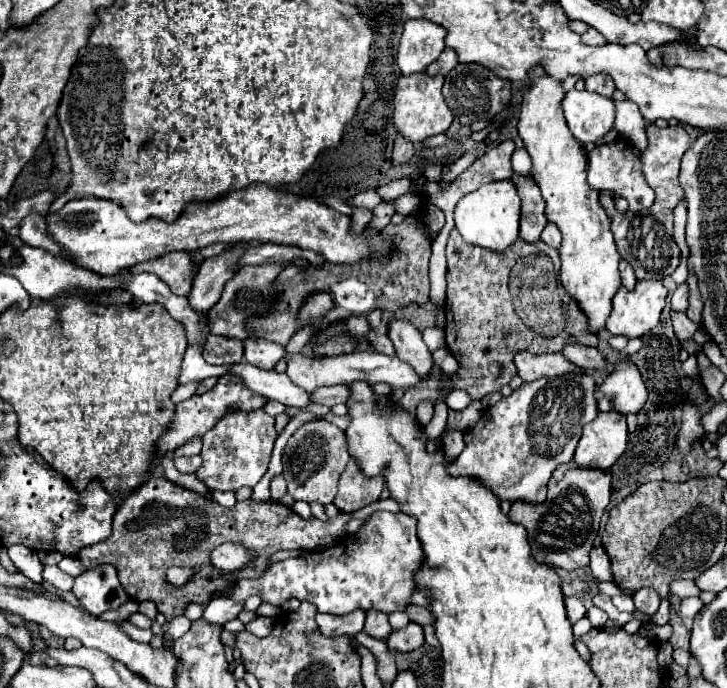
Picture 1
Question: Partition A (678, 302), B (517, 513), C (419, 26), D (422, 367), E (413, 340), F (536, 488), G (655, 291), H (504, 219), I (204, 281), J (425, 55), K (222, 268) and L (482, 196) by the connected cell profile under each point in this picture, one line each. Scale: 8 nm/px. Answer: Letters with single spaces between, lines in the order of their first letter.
A
B
C J
D E
F
G
H L
I K

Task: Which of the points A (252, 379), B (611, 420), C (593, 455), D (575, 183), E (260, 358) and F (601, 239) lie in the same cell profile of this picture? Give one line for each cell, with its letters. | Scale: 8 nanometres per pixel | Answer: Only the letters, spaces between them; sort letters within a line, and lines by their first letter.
A
B C
D F
E

